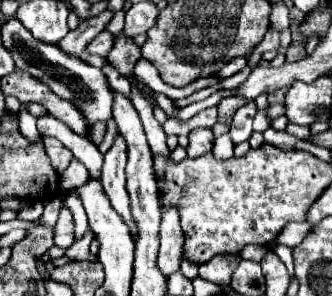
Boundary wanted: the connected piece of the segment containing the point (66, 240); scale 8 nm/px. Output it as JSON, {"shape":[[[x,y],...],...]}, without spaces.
{"shape":[[[62,206],[60,218],[54,226],[54,244],[68,248],[72,242],[74,242],[74,220],[72,220],[70,210],[66,206]]]}

